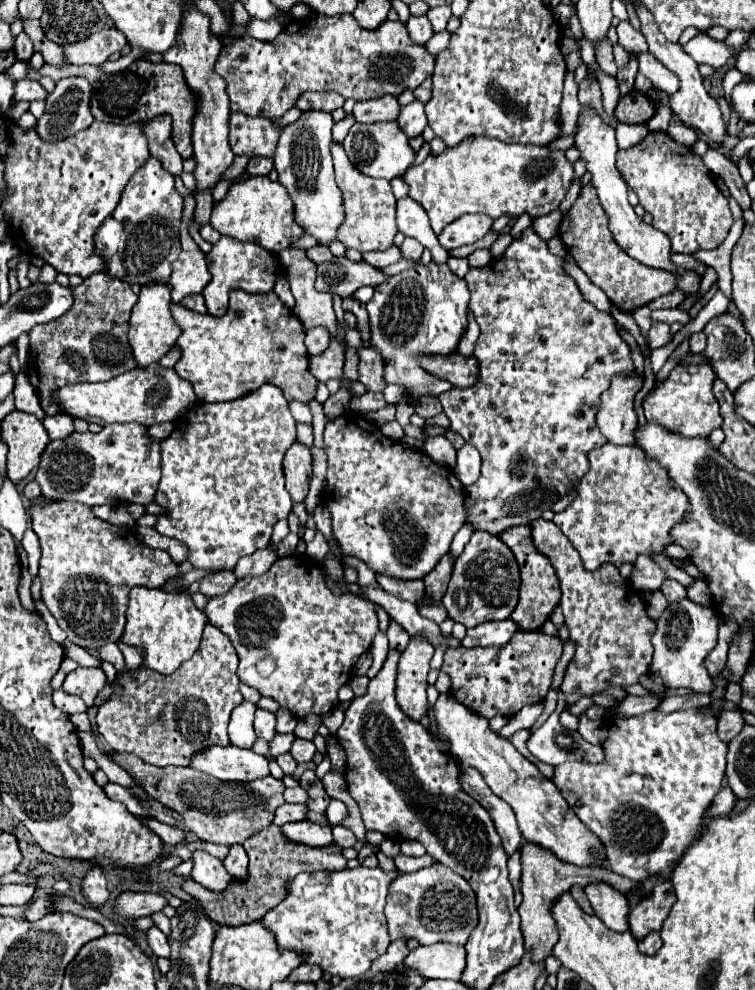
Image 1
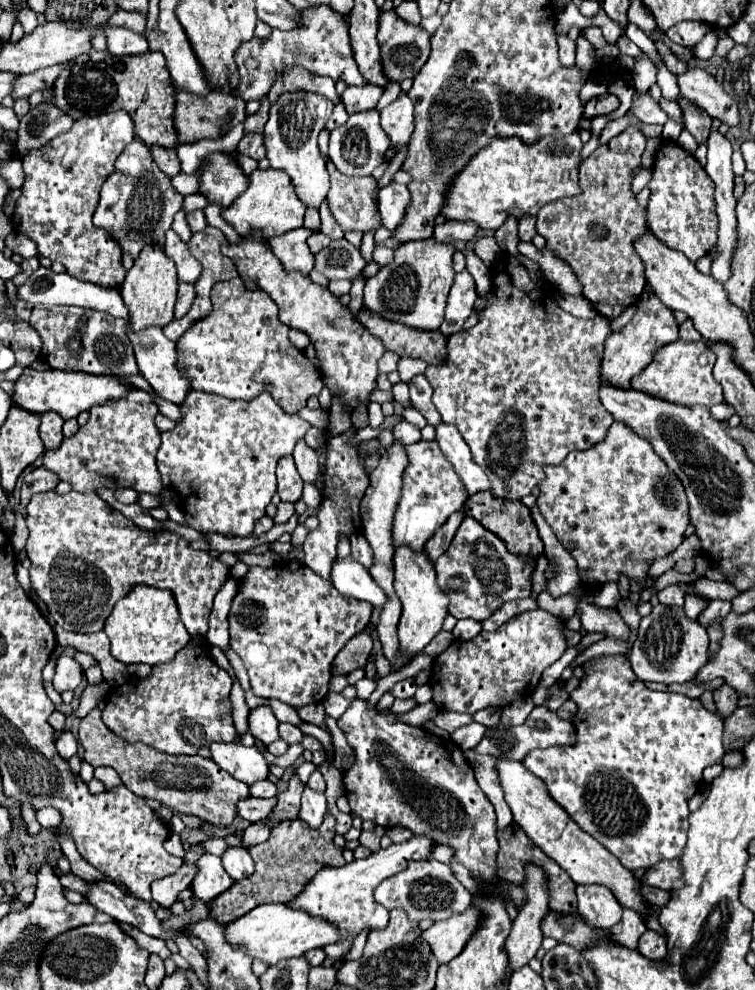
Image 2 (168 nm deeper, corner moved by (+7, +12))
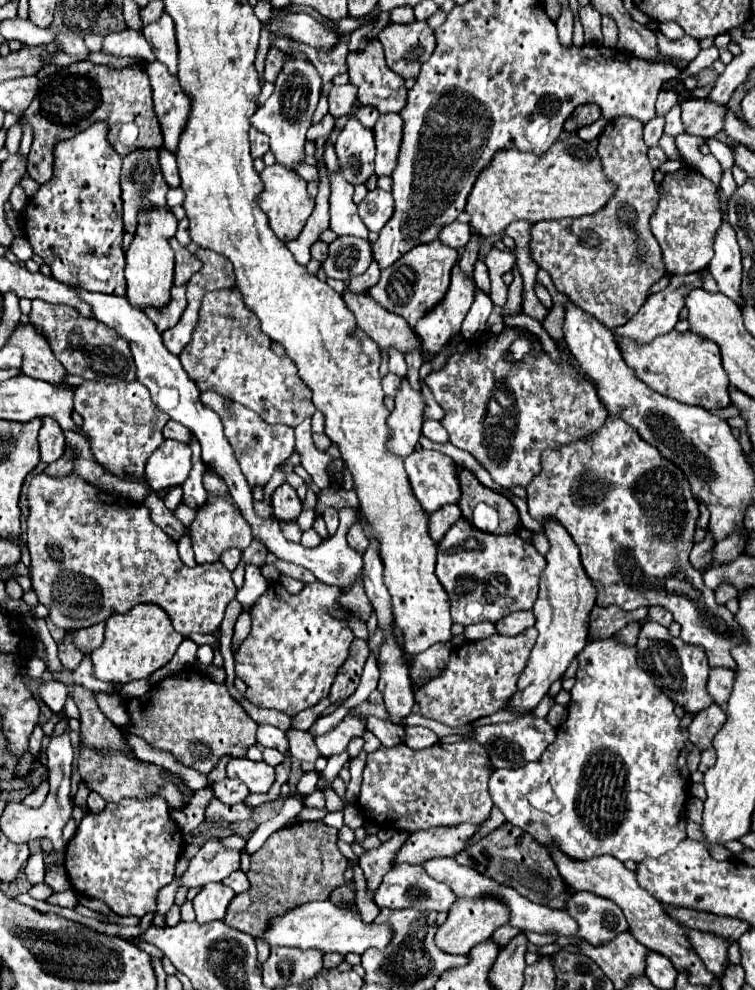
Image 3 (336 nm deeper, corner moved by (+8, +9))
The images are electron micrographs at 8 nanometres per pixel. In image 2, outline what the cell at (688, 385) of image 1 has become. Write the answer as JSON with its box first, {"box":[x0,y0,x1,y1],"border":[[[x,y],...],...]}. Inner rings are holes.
{"box":[631,339,723,407],"border":[[[677,339],[657,351],[657,357],[645,367],[645,371],[641,371],[641,375],[635,375],[631,379],[631,387],[635,391],[641,391],[651,397],[665,399],[677,405],[713,407],[723,401],[723,389],[711,375],[713,365],[715,365],[715,355],[705,345],[705,341],[687,343]]]}

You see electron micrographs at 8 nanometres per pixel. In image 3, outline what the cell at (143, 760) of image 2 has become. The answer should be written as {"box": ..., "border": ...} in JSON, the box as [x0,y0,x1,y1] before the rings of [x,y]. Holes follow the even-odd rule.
{"box":[72,684,184,810],"border":[[[76,684],[72,696],[80,710],[80,726],[82,726],[84,746],[80,748],[78,772],[80,772],[80,780],[86,784],[86,788],[90,792],[100,794],[106,802],[120,802],[124,796],[146,798],[150,794],[160,794],[168,800],[168,806],[182,810],[184,804],[182,804],[182,796],[178,792],[178,784],[182,784],[182,780],[170,772],[164,772],[164,768],[160,768],[156,764],[136,760],[132,750],[126,746],[120,730],[108,718],[104,718],[104,714],[100,712],[94,692]],[[94,748],[104,748],[108,752],[108,756],[98,756],[94,752]]]}

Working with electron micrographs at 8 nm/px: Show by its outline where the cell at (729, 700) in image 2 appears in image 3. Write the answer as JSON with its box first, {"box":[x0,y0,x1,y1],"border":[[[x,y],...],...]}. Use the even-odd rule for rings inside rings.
{"box":[708,668,734,704],"border":[[[712,668],[708,678],[708,692],[712,694],[716,704],[726,704],[732,692],[734,672],[728,668]]]}

